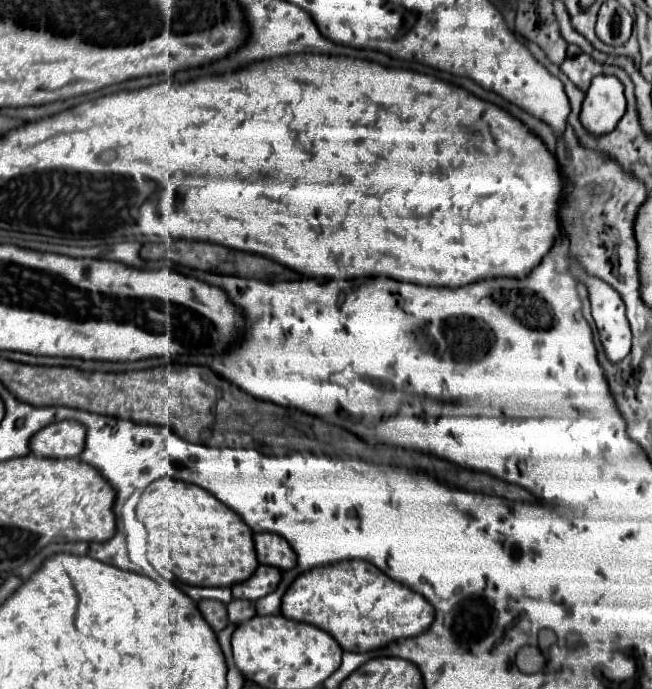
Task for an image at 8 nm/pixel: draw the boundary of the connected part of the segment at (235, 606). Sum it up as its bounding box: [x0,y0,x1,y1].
[228,600,256,624]

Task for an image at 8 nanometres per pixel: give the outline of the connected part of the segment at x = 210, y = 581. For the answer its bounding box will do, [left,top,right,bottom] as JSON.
[136,476,258,586]

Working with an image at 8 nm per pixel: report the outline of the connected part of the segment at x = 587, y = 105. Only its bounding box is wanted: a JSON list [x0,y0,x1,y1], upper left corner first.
[580,76,626,134]

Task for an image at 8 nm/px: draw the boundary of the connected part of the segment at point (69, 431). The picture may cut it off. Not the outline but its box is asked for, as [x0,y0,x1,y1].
[30,420,86,458]

